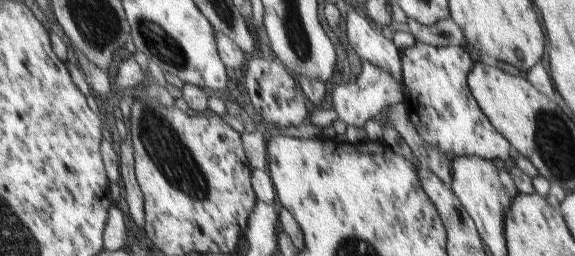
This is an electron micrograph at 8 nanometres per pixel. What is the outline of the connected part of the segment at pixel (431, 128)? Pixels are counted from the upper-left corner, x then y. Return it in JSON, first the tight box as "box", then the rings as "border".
{"box":[400,41,513,161],"border":[[[415,41],[400,55],[405,108],[412,126],[424,142],[456,157],[478,155],[504,161],[513,154],[509,142],[494,130],[468,87],[469,70],[473,68],[468,52],[452,46],[435,47]]]}

